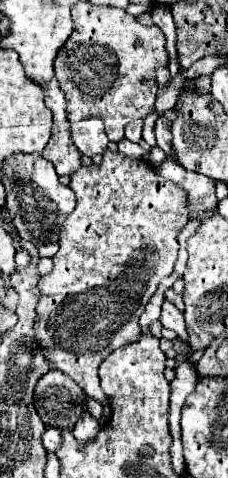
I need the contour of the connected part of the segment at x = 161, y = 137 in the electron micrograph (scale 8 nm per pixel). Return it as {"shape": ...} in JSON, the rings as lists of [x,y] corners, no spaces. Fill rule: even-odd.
{"shape":[[[171,109],[171,111],[165,111],[163,115],[159,115],[159,119],[155,121],[155,127],[153,127],[157,147],[161,147],[169,157],[173,157],[173,149],[169,149],[169,121],[173,121],[173,117],[177,117],[177,109]]]}

